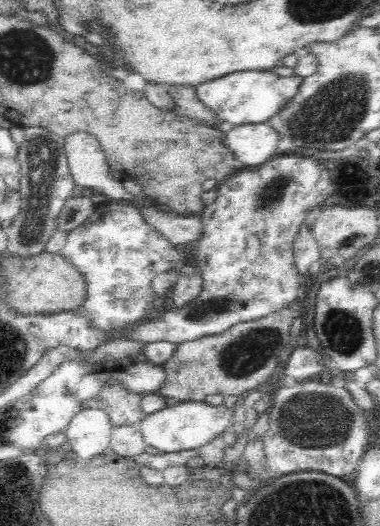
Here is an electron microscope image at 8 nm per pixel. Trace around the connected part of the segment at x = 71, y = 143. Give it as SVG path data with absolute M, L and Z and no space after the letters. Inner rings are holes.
M76 132L64 138L66 155L72 169L72 178L77 186L89 188L106 196L106 200L124 200L136 204L134 195L128 194L119 179L108 170L104 154L98 146L98 141L92 134Z

